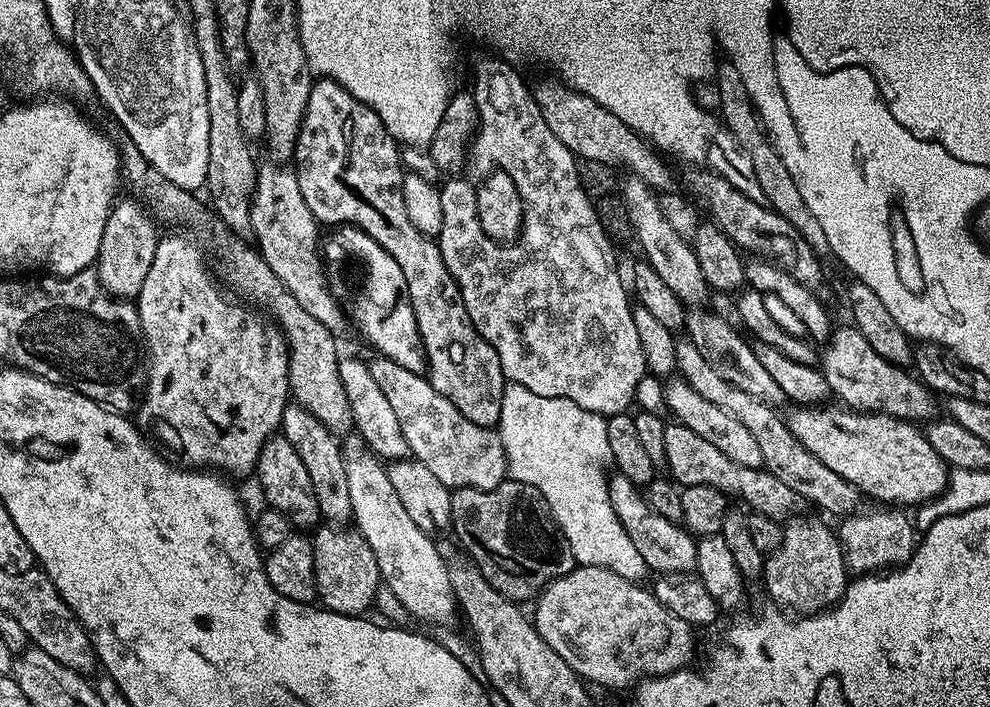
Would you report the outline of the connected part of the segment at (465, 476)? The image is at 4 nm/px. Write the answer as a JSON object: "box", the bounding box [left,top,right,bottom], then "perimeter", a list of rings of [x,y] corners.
{"box":[368,354,508,490],"perimeter":[[[376,354],[373,357],[368,360],[370,374],[378,381],[382,394],[394,409],[409,453],[450,490],[497,488],[508,476],[508,459],[499,431],[470,422],[470,418],[466,418],[450,398],[442,398],[442,394],[430,386],[427,375],[419,376],[410,370],[402,370],[398,362],[385,356]]]}

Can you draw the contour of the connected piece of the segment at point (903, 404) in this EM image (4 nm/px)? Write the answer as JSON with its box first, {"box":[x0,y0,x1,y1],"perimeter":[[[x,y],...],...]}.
{"box":[818,326,937,422],"perimeter":[[[855,326],[847,327],[833,327],[818,360],[820,371],[823,372],[826,382],[830,382],[832,396],[840,399],[837,401],[841,405],[853,410],[877,412],[909,422],[931,421],[937,415],[937,397],[932,389],[927,388],[911,371],[897,368],[896,365],[886,362],[886,358],[870,350],[870,342],[862,338]]]}

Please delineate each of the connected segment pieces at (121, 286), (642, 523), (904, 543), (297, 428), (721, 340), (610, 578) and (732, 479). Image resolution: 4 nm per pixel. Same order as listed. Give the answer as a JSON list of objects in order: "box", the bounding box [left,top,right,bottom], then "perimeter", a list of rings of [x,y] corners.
[{"box":[94,199,160,300],"perimeter":[[[117,199],[106,218],[106,230],[102,230],[102,246],[96,255],[94,271],[102,286],[111,296],[132,300],[139,296],[142,282],[154,263],[154,250],[158,250],[160,236],[157,221],[139,199]]]},{"box":[607,474,697,574],"perimeter":[[[619,474],[607,477],[610,506],[618,514],[618,522],[626,530],[634,550],[642,554],[649,573],[667,574],[669,572],[692,572],[696,567],[695,550],[697,541],[691,532],[680,524],[672,524],[660,513],[653,511],[642,495],[641,489],[630,478]]]},{"box":[838,506,918,574],"perimeter":[[[872,506],[869,512],[857,511],[855,514],[843,517],[839,521],[838,535],[840,537],[840,549],[844,552],[844,565],[852,574],[876,574],[889,566],[903,566],[912,556],[918,543],[917,533],[914,531],[914,524],[911,519],[903,516],[903,511],[892,506]]]},{"box":[279,402,352,526],"perimeter":[[[289,402],[284,407],[279,431],[293,444],[299,457],[302,458],[303,465],[306,466],[307,473],[310,474],[321,517],[332,526],[340,526],[351,521],[352,507],[346,479],[344,449],[337,433],[332,432],[322,422],[318,422],[318,418],[310,414],[310,410],[295,402]]]},{"box":[684,306,785,405],"perimeter":[[[704,306],[693,307],[684,318],[687,339],[692,341],[698,354],[702,354],[702,358],[706,358],[706,362],[710,362],[710,366],[714,366],[714,370],[718,370],[718,374],[726,378],[726,382],[730,382],[730,386],[738,386],[738,390],[750,394],[750,398],[758,398],[758,402],[763,404],[783,405],[785,399],[782,389],[763,368],[762,362],[758,362],[755,347],[751,343],[748,345],[749,341],[735,327],[732,329],[718,313],[707,312],[706,309]]]},{"box":[535,565,696,689],"perimeter":[[[579,565],[570,574],[551,580],[535,597],[536,632],[544,639],[546,646],[550,646],[550,650],[554,650],[554,654],[558,654],[558,658],[562,658],[562,662],[566,662],[566,666],[570,666],[570,670],[577,672],[580,679],[589,685],[631,689],[645,678],[665,676],[689,667],[696,652],[696,644],[692,641],[693,625],[670,614],[670,610],[666,610],[656,595],[644,586],[600,566]]]},{"box":[665,422,806,522],"perimeter":[[[677,422],[665,423],[666,446],[666,472],[677,485],[689,488],[690,486],[714,486],[719,492],[733,501],[741,500],[749,504],[749,509],[758,514],[766,514],[766,518],[772,518],[781,522],[789,518],[796,518],[806,508],[806,502],[802,494],[790,490],[782,478],[774,478],[774,474],[767,468],[751,468],[728,458],[711,442],[700,438],[694,431]]]}]

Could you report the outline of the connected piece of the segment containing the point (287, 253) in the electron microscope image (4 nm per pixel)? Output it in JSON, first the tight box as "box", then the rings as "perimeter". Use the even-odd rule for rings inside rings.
{"box":[250,163,346,334],"perimeter":[[[261,163],[256,169],[256,189],[252,191],[250,210],[251,233],[256,236],[255,247],[266,258],[266,266],[270,266],[270,270],[282,278],[282,286],[294,294],[295,300],[310,315],[318,318],[326,330],[340,334],[344,324],[346,328],[346,312],[328,290],[322,259],[321,229],[314,214],[310,214],[310,206],[306,206],[306,198],[302,198],[302,190],[298,190],[295,171],[283,163],[271,163]]]}

